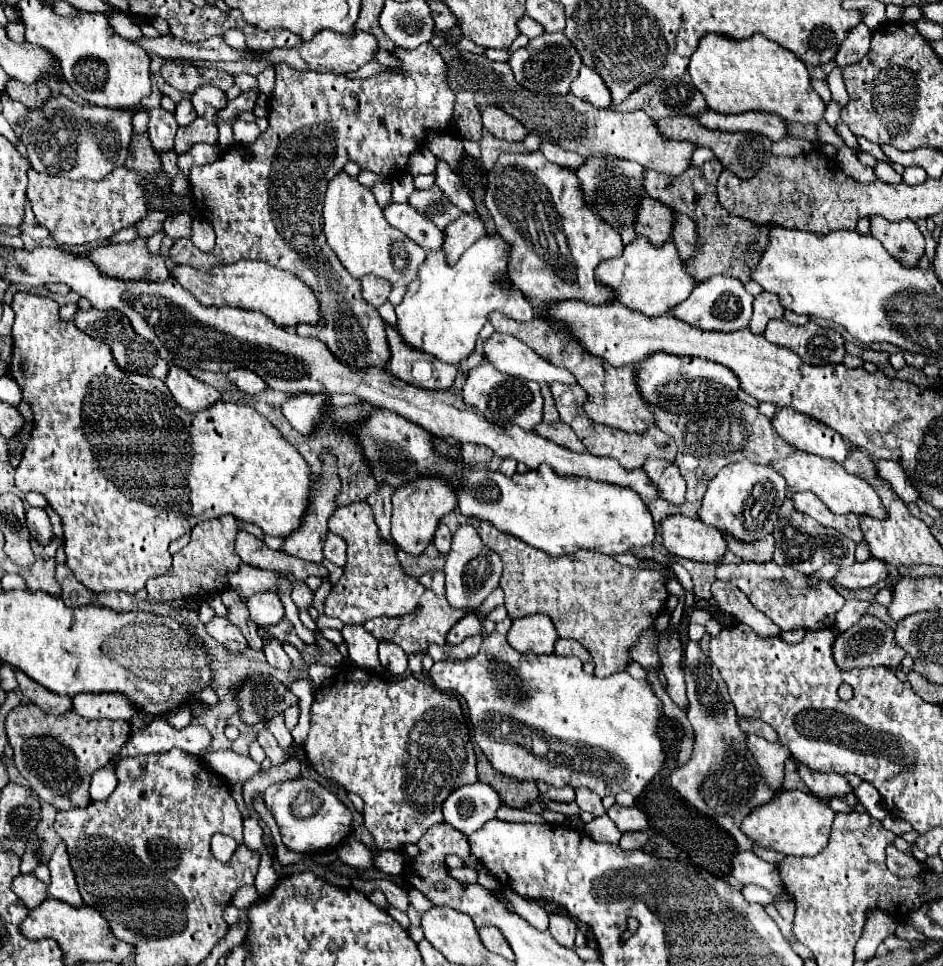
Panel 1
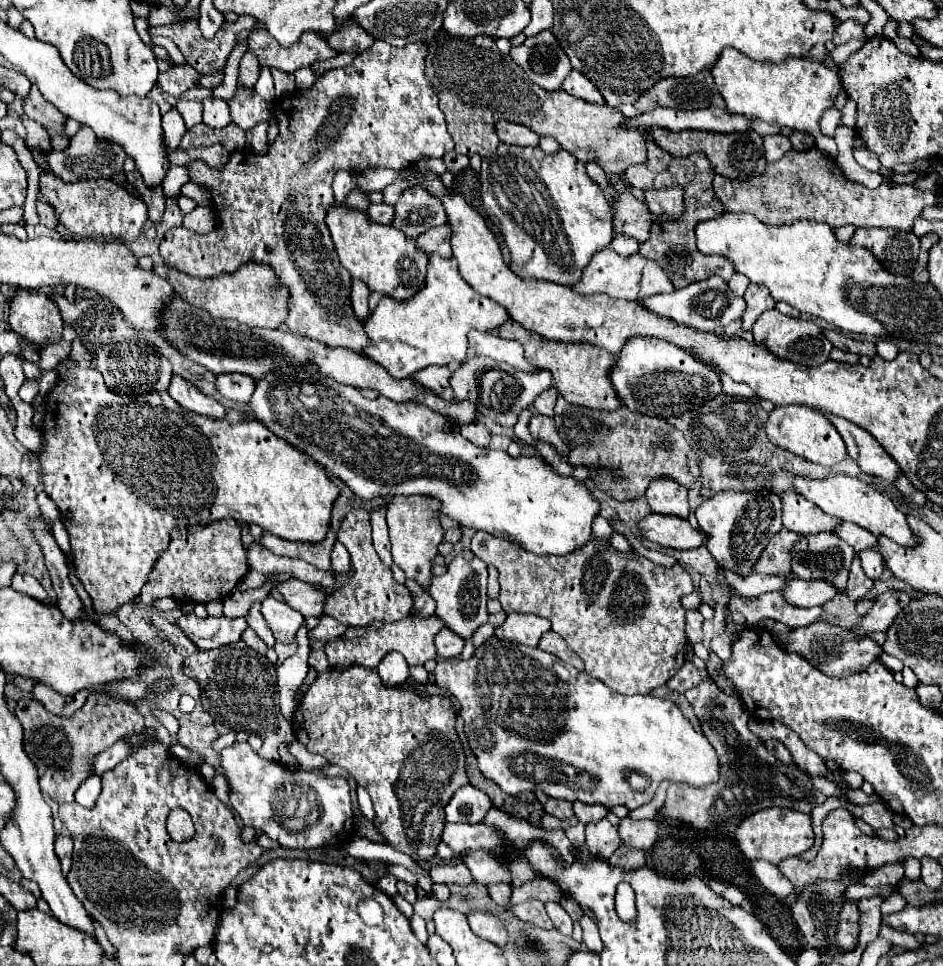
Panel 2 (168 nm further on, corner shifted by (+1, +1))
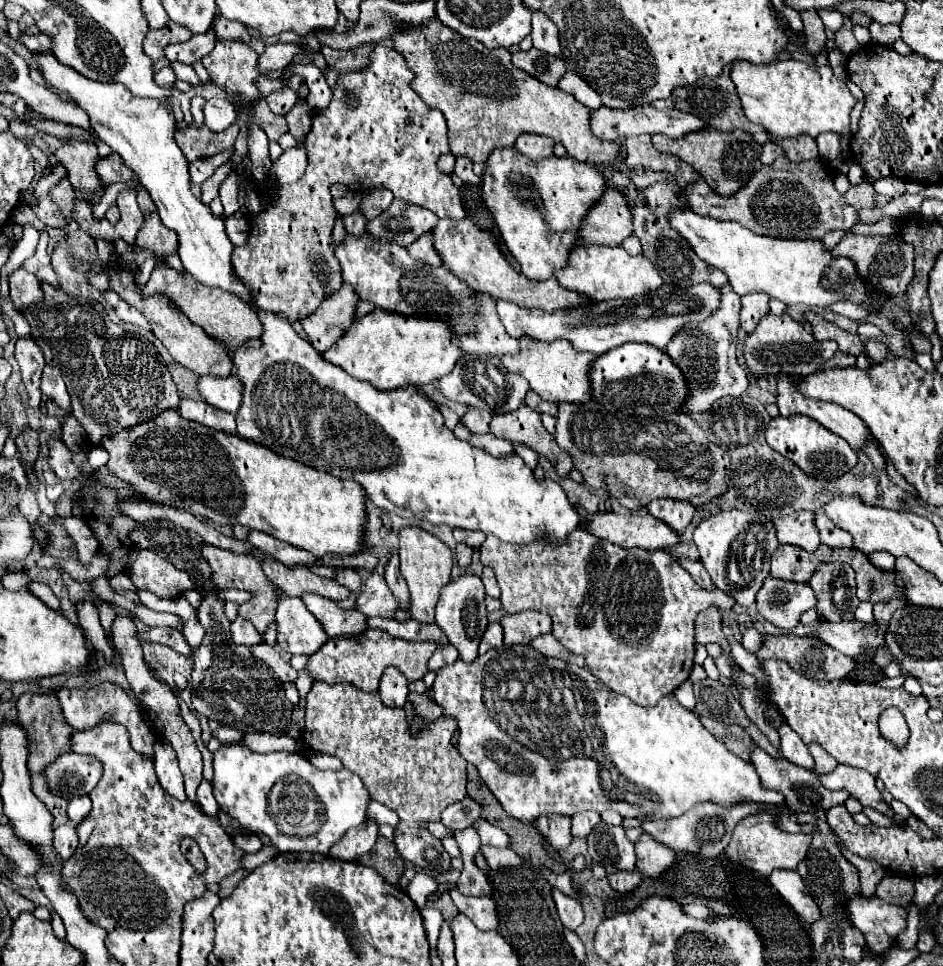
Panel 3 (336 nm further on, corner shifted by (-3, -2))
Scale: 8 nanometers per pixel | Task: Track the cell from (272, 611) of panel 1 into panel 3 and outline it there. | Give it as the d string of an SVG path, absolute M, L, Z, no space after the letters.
M282 597L276 607L276 625L278 625L278 647L288 653L316 653L326 641L328 635L316 621L316 617L306 611L304 603L298 597Z

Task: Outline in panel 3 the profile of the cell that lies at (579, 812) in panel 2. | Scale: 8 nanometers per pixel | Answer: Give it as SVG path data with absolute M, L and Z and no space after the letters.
M594 811L576 813L576 815L572 815L572 835L574 837L586 837L596 823L600 823L598 813L594 813Z

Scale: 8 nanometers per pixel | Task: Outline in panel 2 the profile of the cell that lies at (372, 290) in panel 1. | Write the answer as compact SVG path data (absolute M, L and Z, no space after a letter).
M352 280L352 310L356 312L358 320L364 320L364 316L370 314L368 310L368 296L370 290L360 280Z

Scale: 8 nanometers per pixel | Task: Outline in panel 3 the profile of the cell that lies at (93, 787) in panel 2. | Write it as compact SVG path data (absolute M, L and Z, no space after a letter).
M82 795L82 797L74 797L68 805L68 817L72 823L78 823L80 819L84 819L90 813L90 797Z

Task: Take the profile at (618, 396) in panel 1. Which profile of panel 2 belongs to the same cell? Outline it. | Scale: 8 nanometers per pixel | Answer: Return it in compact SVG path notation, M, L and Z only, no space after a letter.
M506 320L500 326L500 336L508 340L516 340L524 346L524 356L530 360L534 368L548 368L554 376L554 386L558 394L568 400L570 404L586 406L592 410L614 410L620 408L620 400L616 390L612 388L608 374L614 364L614 356L608 356L604 348L592 348L592 344L556 344L540 334L528 332L522 324L514 320Z

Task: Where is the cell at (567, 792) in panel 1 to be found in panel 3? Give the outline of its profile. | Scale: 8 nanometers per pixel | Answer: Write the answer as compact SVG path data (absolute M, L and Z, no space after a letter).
M556 813L540 815L540 819L536 821L536 827L542 835L546 835L546 839L550 839L550 845L554 849L564 849L572 841L568 815L556 815Z

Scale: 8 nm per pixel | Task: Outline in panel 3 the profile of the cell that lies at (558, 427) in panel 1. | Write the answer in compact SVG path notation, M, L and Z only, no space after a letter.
M520 405L516 411L494 415L490 431L496 437L508 439L512 443L524 443L532 451L546 455L562 477L568 477L572 471L570 455L558 447L554 437L544 429L540 415L528 405Z

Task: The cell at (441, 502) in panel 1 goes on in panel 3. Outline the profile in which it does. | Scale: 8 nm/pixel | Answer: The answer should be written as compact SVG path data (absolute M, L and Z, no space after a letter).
M404 527L398 531L398 553L400 553L400 571L410 587L412 597L412 617L416 621L432 623L434 621L434 607L440 595L440 589L450 581L452 569L452 551L436 539L432 533L418 529L418 527Z

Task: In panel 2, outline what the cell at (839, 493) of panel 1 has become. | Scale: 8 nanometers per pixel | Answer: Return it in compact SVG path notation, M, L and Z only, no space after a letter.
M836 474L826 480L810 480L810 478L798 476L798 478L794 478L794 486L796 486L796 492L800 492L806 500L814 502L828 516L836 516L840 520L850 520L850 522L866 528L876 538L886 536L904 548L912 548L912 546L920 544L920 538L912 534L912 528L906 522L906 514L900 512L886 494L882 494L880 490L876 490L874 486L870 486L866 482L860 482L858 478L852 478L846 474Z

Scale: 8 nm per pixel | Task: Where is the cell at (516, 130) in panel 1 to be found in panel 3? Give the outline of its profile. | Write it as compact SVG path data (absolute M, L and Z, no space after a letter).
M522 133L520 139L516 139L514 149L518 149L520 153L528 155L534 161L540 161L540 159L552 155L554 141L548 137L540 137L536 133Z

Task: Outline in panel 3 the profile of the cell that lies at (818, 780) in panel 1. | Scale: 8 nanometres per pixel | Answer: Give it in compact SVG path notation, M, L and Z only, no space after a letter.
M782 725L778 729L778 733L780 733L780 741L782 741L780 753L798 767L814 769L814 759L812 759L808 747L804 745L804 741L798 737L798 733L792 731L788 725Z

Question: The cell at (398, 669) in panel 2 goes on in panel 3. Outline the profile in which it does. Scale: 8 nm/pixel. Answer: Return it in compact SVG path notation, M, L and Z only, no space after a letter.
M388 667L382 675L378 693L382 695L382 701L390 707L402 707L408 697L408 679L398 671L396 667Z

